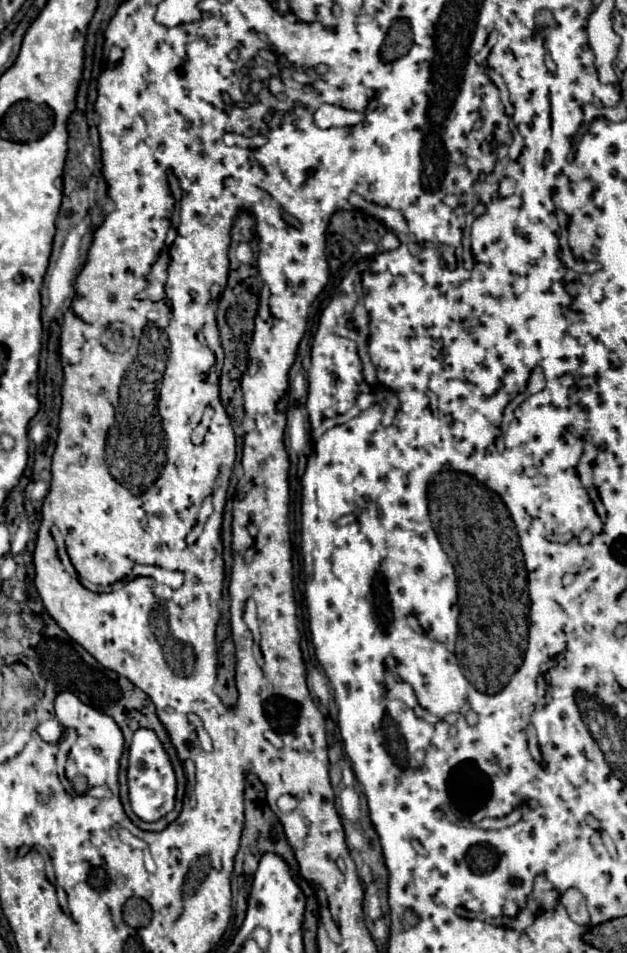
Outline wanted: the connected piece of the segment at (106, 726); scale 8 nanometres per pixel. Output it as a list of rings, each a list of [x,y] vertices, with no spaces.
[[[59,693],[57,695],[55,715],[57,715],[61,727],[75,727],[75,731],[77,731],[77,741],[67,755],[65,768],[67,779],[72,781],[75,775],[83,775],[87,779],[89,787],[113,781],[111,771],[119,769],[119,759],[123,753],[123,735],[121,735],[121,729],[117,727],[117,723],[111,717],[97,713],[95,709],[83,705],[71,693]]]

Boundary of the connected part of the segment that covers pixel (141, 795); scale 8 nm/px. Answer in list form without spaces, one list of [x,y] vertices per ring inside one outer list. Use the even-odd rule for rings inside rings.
[[[139,729],[133,735],[129,747],[129,767],[127,767],[127,785],[129,785],[129,801],[133,813],[151,823],[165,817],[175,803],[175,773],[167,759],[167,753],[161,741],[149,729]]]

